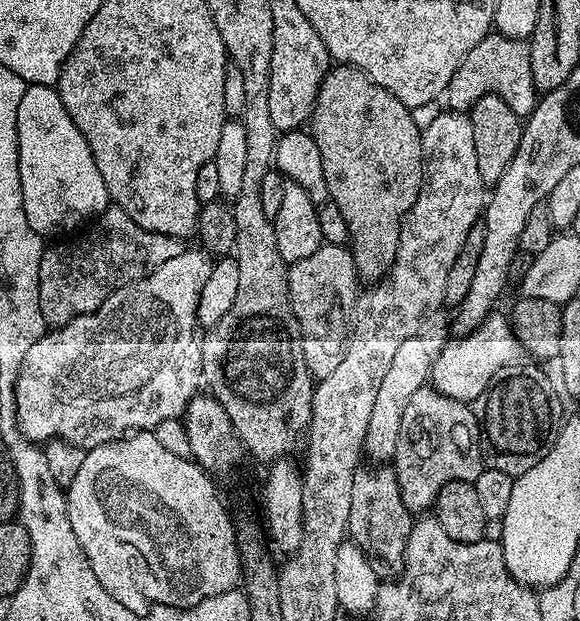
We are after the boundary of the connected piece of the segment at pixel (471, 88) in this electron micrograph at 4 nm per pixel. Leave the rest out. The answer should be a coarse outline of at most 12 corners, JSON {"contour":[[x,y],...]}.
{"contour":[[490,34],[443,93],[468,113],[498,96],[527,118],[539,93],[528,43]]}

